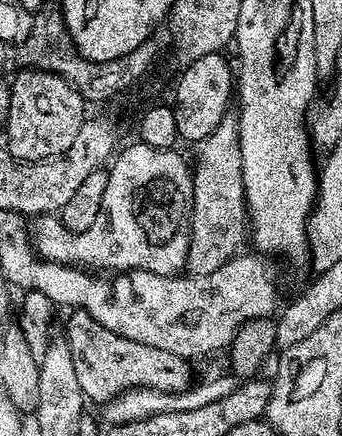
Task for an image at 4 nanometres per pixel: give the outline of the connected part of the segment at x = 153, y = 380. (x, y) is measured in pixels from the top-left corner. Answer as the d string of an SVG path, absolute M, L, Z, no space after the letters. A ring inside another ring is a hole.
M73 310L68 316L63 335L71 350L71 362L75 362L75 375L79 377L86 401L93 403L94 400L98 406L104 406L132 388L179 393L194 383L194 365L179 354L170 354L155 346L143 346L143 342L131 342L131 338L123 338L123 334L99 326L99 322L86 312Z

